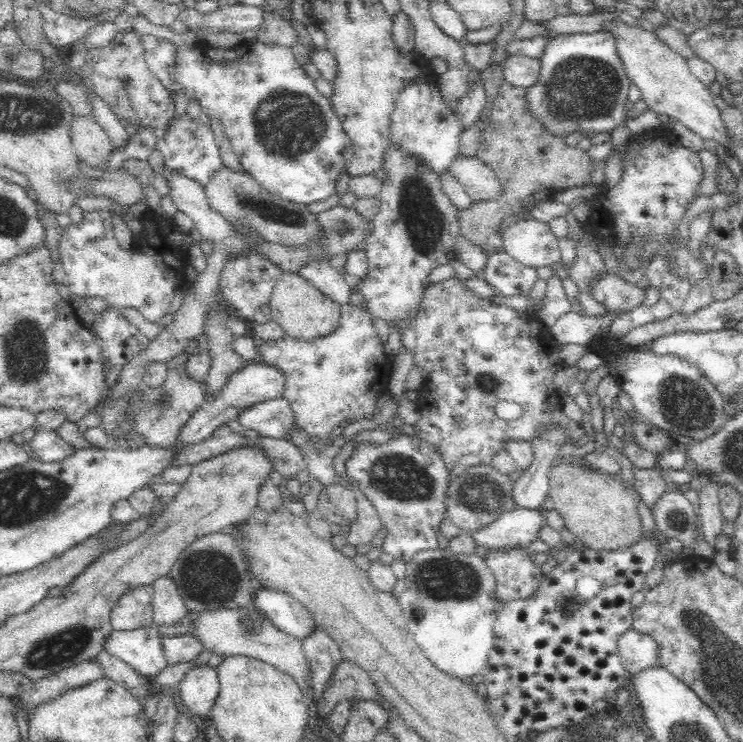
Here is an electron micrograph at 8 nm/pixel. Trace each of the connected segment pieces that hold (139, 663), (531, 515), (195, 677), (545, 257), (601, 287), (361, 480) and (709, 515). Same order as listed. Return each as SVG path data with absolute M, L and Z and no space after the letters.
M153 624L132 630L113 630L104 647L128 662L143 677L152 678L168 668L163 638Z
M520 508L515 512L505 513L496 522L472 535L482 546L508 546L529 550L530 544L538 540L542 530L548 526L550 522L540 508Z
M201 665L192 669L181 680L179 693L182 702L192 714L208 716L216 702L220 690L218 667Z
M518 218L512 220L505 227L503 234L504 249L522 264L542 268L553 266L561 261L561 248L559 237L552 232L548 222L541 222L538 218Z
M614 274L600 280L596 284L595 292L595 299L603 303L609 312L618 315L644 305L648 298L645 289Z
M403 434L387 443L360 445L345 464L348 474L374 506L381 520L384 532L384 542L380 547L382 552L388 552L394 559L407 563L418 552L439 548L438 538L442 535L442 520L449 518L448 492L453 479L442 447L417 434Z
M708 483L699 493L702 538L704 544L712 548L712 552L717 552L716 542L722 534L722 526L725 520L720 514L720 502L718 501L718 488L715 484Z

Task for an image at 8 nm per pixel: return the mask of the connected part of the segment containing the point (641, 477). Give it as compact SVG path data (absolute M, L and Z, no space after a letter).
M657 464L652 468L644 468L636 472L635 490L650 513L655 512L657 501L669 490L668 485L666 474Z

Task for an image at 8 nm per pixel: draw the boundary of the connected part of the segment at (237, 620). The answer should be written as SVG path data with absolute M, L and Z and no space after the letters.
M254 604L248 605L246 608L236 608L234 610L227 611L216 611L216 612L206 612L202 615L193 615L191 613L190 618L194 618L197 628L194 631L194 635L203 639L208 650L213 650L216 654L228 655L242 655L247 657L252 657L255 659L264 660L268 664L274 665L278 670L282 672L287 672L292 675L302 690L305 688L305 666L302 658L301 646L302 644L292 637L285 634L283 630L276 628L272 621Z

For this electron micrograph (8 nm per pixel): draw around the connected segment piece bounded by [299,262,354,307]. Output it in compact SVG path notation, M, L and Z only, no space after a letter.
M324 262L312 263L300 270L299 273L341 307L351 304L350 294L354 290L344 281L342 270Z

